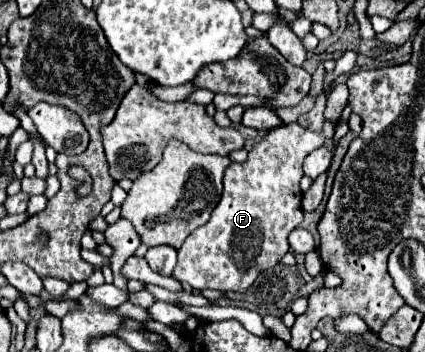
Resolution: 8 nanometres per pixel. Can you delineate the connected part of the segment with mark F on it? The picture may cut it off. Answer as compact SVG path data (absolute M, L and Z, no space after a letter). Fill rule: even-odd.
M293 122L287 126L277 126L269 130L269 134L255 144L255 148L249 152L249 158L245 164L229 164L223 178L223 194L215 210L211 212L211 220L197 228L179 248L179 260L173 270L173 278L179 282L187 282L195 290L211 288L219 292L245 292L255 278L273 266L279 264L285 252L289 252L287 236L293 228L297 228L303 220L301 210L301 188L299 180L303 176L303 160L309 152L323 146L327 138L327 128L323 132L311 132L303 128L301 124Z

